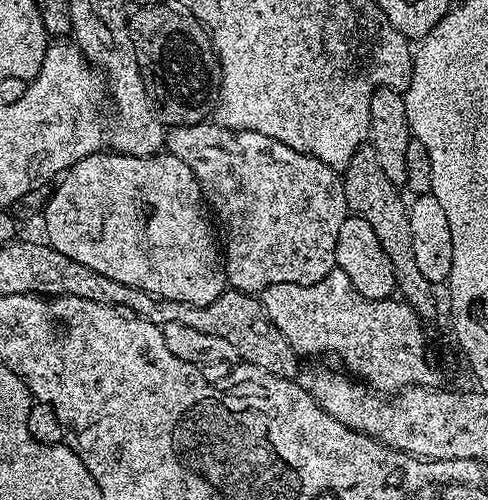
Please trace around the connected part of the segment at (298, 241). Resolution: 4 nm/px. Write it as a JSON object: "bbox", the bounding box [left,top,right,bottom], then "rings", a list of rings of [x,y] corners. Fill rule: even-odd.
{"bbox":[166,120,350,296],"rings":[[[205,120],[189,126],[171,127],[166,134],[166,150],[167,153],[176,156],[178,160],[182,160],[182,164],[186,164],[186,168],[190,168],[190,172],[194,172],[200,185],[200,193],[204,195],[207,209],[214,215],[214,222],[218,227],[218,238],[222,243],[222,261],[227,285],[233,290],[239,290],[241,294],[256,296],[270,284],[302,284],[305,286],[322,280],[336,265],[338,228],[342,228],[345,218],[350,214],[344,195],[344,184],[337,167],[322,164],[322,160],[298,152],[287,146],[282,140],[274,140],[274,136],[262,136],[262,132],[250,132],[249,130],[232,130],[219,121],[216,121],[217,123],[212,121]]]}

